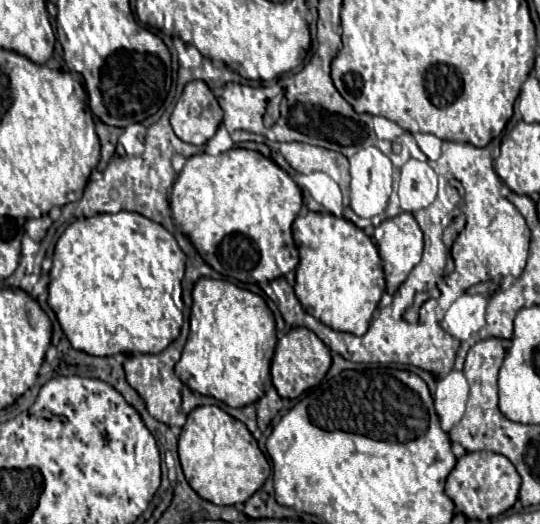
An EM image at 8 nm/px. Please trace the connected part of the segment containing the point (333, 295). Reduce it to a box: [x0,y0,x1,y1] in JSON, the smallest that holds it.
[292,211,386,335]

